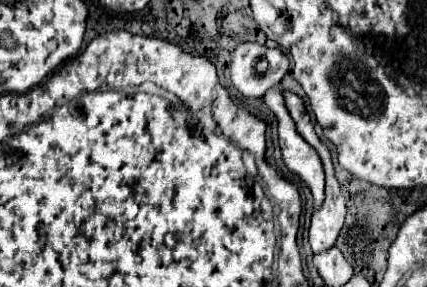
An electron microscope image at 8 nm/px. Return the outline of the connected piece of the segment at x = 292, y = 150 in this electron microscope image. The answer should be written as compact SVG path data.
M271 88L271 92L267 92L265 102L269 106L269 110L277 116L279 120L279 146L283 152L283 162L285 166L297 174L301 180L305 180L305 184L311 188L313 200L315 200L315 208L319 208L323 204L323 188L325 188L325 172L323 172L323 164L319 160L319 154L315 152L315 148L311 148L301 136L299 132L295 132L295 122L291 120L285 104L283 104L283 90L281 88Z

